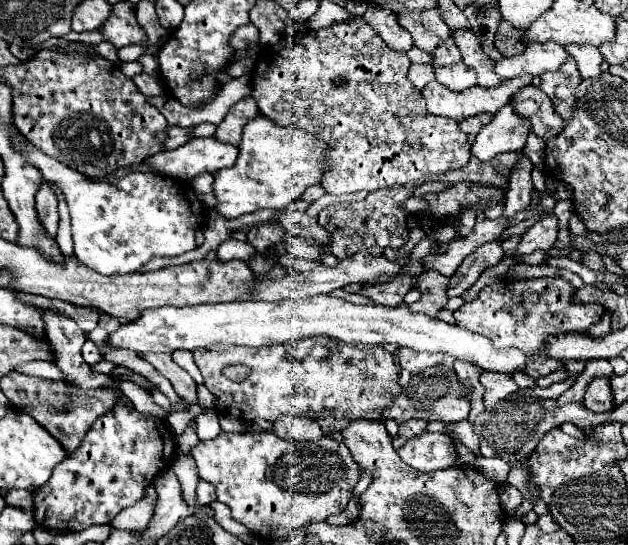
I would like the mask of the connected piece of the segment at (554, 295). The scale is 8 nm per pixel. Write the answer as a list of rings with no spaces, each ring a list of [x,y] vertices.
[[[535,278],[515,280],[509,284],[493,284],[481,290],[479,298],[465,302],[457,312],[455,320],[471,332],[483,334],[493,340],[495,348],[519,348],[527,355],[525,372],[533,379],[545,376],[564,366],[562,362],[545,354],[545,338],[555,332],[585,332],[591,324],[599,322],[605,308],[601,304],[579,306],[573,302],[575,288],[563,278]]]

